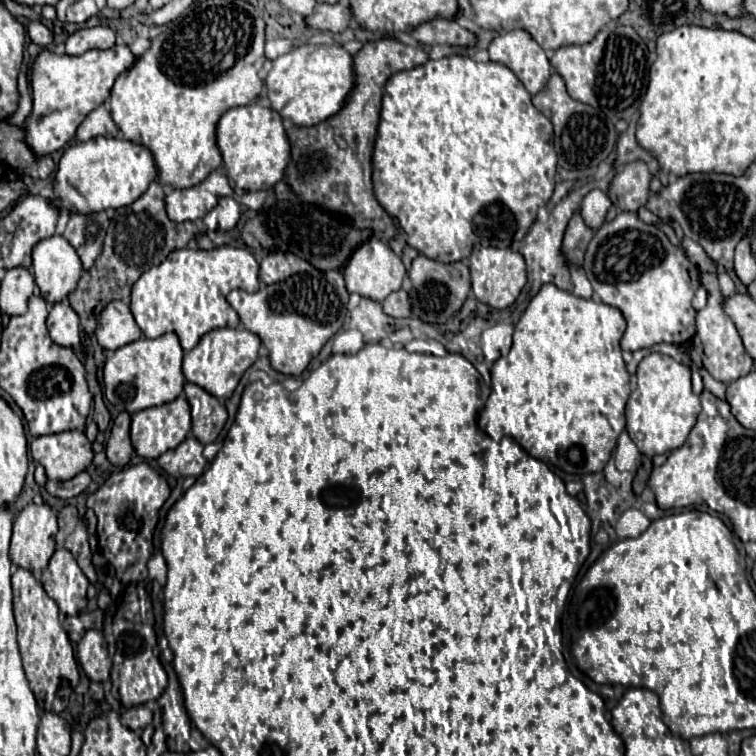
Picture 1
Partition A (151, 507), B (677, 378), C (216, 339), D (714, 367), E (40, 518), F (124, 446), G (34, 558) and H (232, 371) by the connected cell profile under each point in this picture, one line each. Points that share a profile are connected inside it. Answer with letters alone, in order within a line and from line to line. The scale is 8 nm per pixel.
A
B
C H
D
E G
F

